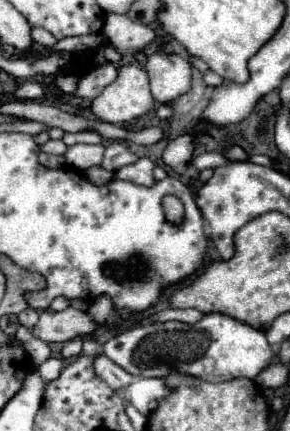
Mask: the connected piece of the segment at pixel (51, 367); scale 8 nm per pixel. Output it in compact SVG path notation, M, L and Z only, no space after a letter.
M49 358L49 360L45 360L45 362L39 366L39 372L41 372L41 376L43 376L45 380L55 380L55 378L59 376L61 368L63 368L63 362L61 362L61 360Z

